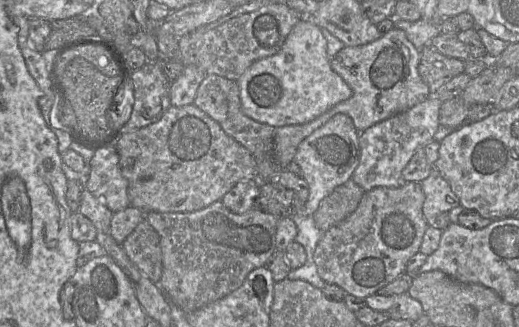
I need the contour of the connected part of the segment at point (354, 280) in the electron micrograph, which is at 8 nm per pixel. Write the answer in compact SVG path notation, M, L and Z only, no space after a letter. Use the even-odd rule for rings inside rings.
M407 182L400 187L376 187L366 191L356 210L345 220L323 233L315 252L314 262L321 279L336 284L347 294L365 299L406 272L408 260L420 251L427 227L423 215L425 195L420 182Z

